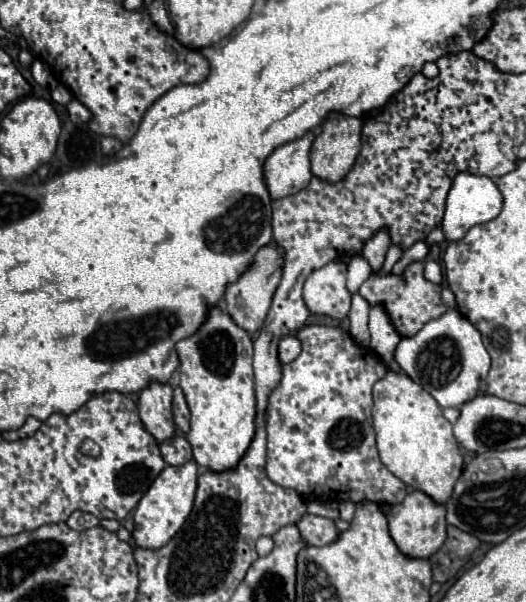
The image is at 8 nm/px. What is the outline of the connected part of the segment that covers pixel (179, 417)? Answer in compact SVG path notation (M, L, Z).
M175 388L175 394L173 394L173 422L175 422L175 428L183 434L189 432L189 408L187 408L187 402L185 402L185 396L181 392L181 388Z

